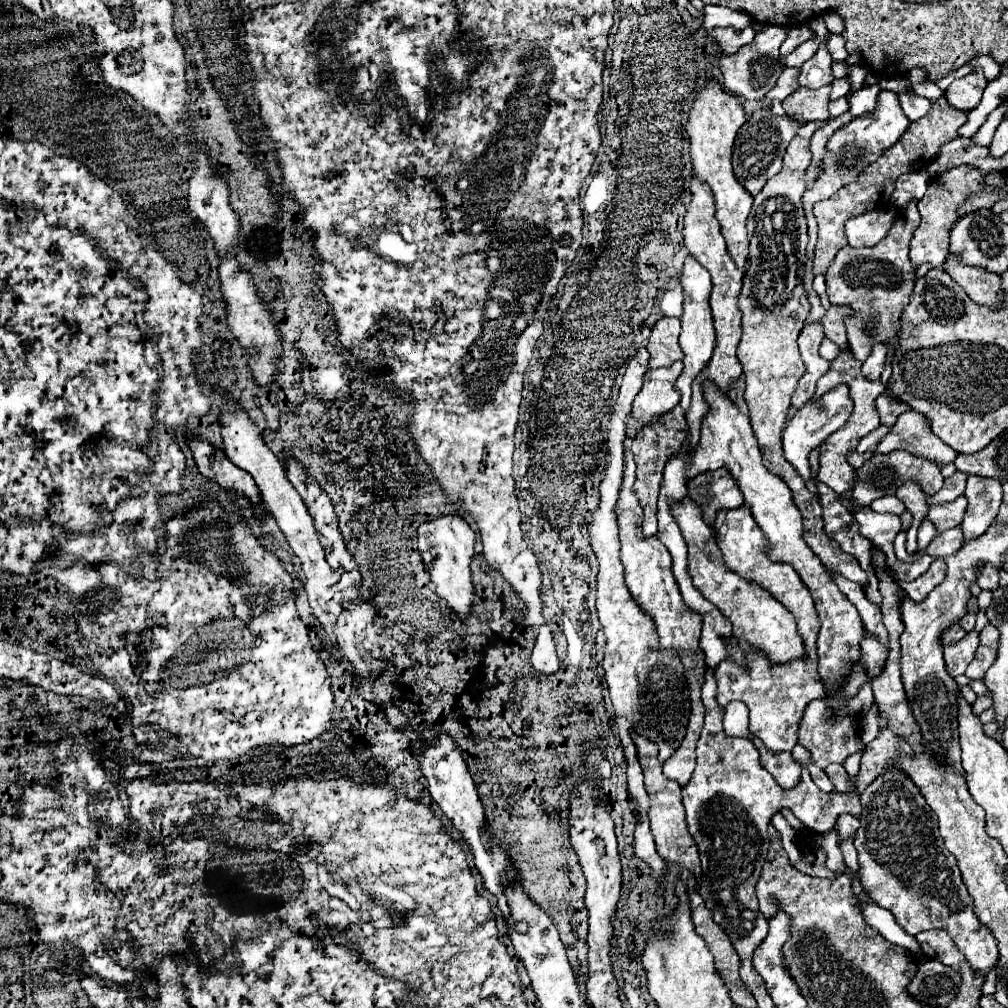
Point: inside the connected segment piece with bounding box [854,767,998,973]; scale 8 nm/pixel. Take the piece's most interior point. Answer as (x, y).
(905, 865)

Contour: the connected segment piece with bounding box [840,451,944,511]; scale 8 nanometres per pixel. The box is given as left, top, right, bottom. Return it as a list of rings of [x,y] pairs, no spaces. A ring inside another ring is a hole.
[[[892,451],[892,453],[874,453],[862,467],[856,469],[856,483],[852,487],[852,493],[846,501],[846,497],[840,495],[840,501],[846,505],[846,509],[856,509],[856,507],[868,507],[874,499],[878,497],[886,497],[886,495],[894,495],[896,489],[906,483],[908,479],[920,483],[922,491],[928,495],[934,495],[942,489],[944,485],[944,477],[940,473],[940,469],[936,467],[936,463],[926,461],[926,459],[918,459],[914,455],[910,455],[908,451]]]

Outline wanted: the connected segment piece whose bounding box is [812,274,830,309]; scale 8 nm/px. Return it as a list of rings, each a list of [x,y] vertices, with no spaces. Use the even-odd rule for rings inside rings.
[[[816,275],[812,287],[814,287],[814,291],[818,293],[818,297],[820,297],[824,309],[828,309],[828,307],[830,307],[830,301],[828,301],[828,297],[826,297],[826,279],[824,279],[824,275]]]

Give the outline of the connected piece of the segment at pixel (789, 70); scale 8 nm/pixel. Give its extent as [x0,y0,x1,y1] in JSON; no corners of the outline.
[766,67,800,101]

